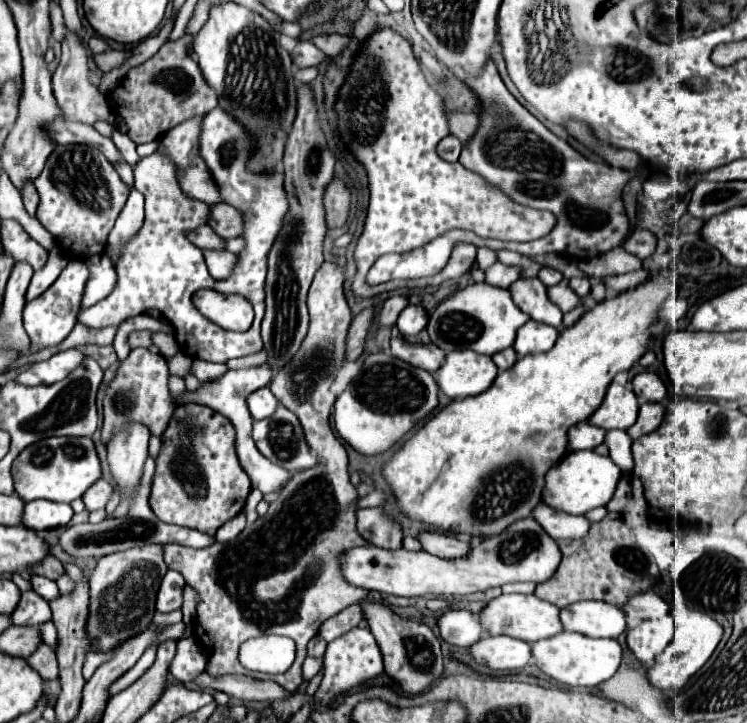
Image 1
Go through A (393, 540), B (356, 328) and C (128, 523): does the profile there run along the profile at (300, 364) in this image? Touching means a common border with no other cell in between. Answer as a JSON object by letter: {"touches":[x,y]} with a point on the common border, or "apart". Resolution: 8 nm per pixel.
{"A":{"touches":[357,531]},"B":{"touches":[345,339]},"C":{"touches":[188,545]}}

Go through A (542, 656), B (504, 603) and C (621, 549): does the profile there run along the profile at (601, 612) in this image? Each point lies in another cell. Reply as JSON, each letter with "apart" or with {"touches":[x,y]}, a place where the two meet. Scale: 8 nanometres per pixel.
{"A":{"touches":[588,635]},"B":{"touches":[560,620]},"C":{"touches":[592,599]}}

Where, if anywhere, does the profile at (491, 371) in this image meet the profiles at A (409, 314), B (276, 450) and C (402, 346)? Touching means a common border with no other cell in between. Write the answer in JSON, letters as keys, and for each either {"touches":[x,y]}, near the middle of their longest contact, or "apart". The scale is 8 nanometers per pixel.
{"A":"apart","B":"apart","C":{"touches":[441,365]}}

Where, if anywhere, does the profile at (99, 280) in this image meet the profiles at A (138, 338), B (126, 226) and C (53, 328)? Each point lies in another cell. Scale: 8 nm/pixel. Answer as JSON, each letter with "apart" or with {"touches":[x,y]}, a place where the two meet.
{"A":"apart","B":{"touches":[109,258]},"C":{"touches":[85,284]}}

